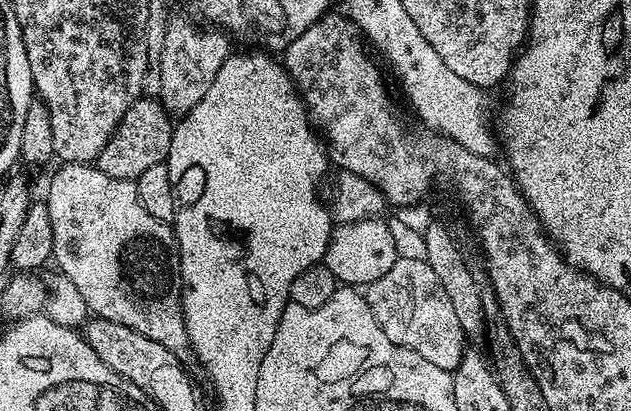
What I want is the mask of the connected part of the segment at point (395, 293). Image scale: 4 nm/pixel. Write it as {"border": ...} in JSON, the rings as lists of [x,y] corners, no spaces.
{"border":[[[400,255],[382,278],[377,278],[377,282],[366,285],[365,295],[373,310],[373,318],[377,318],[381,330],[389,334],[389,342],[405,346],[421,354],[421,358],[429,358],[433,366],[441,366],[441,370],[454,373],[455,367],[463,361],[465,351],[465,337],[459,328],[457,310],[453,310],[448,296],[445,295],[445,289],[437,279],[437,274],[433,274],[433,266],[429,266],[427,261],[418,255],[415,256]]]}

